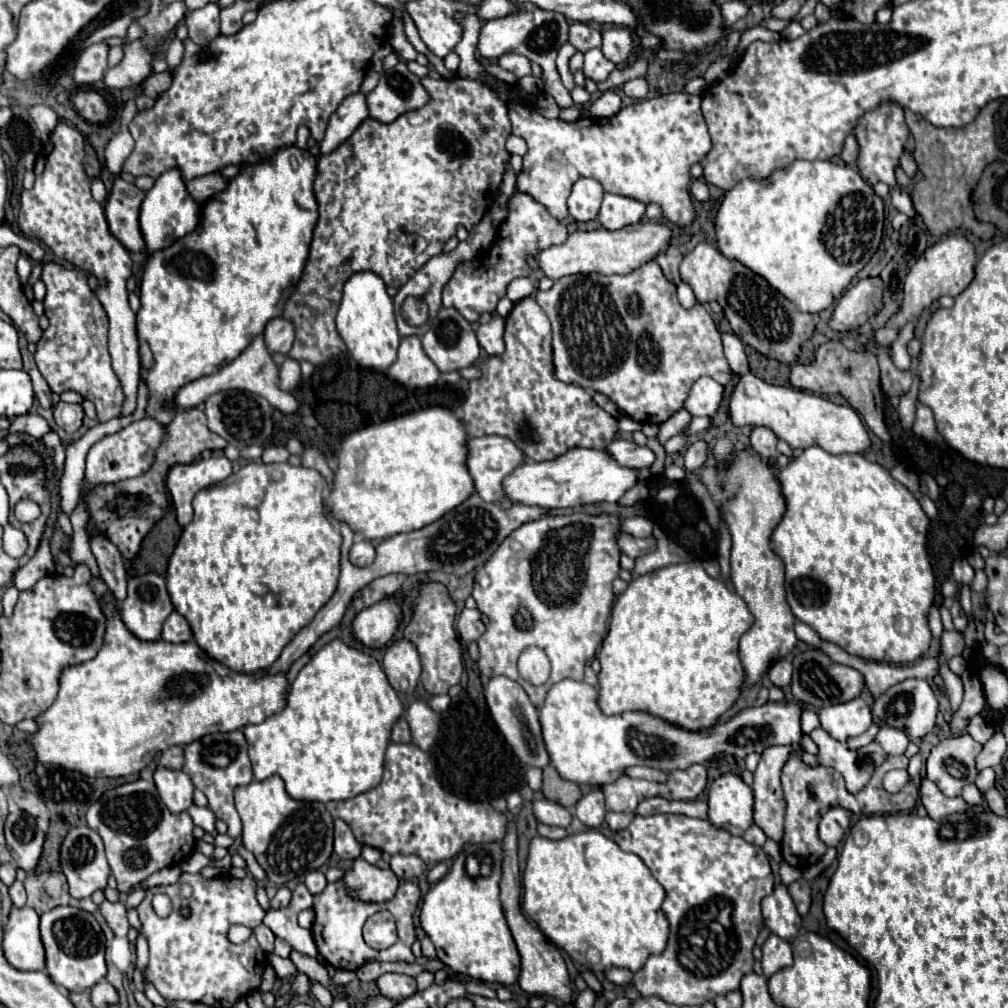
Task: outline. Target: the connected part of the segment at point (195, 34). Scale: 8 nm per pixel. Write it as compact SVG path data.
M209 3L203 9L191 11L185 17L185 25L189 27L189 39L203 45L211 43L219 35L219 7Z

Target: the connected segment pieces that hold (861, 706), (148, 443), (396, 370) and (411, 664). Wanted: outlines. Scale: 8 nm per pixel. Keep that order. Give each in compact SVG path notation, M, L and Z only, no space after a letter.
M861 697L847 703L823 707L817 715L821 727L837 741L845 741L847 737L857 737L865 733L873 723L871 709L867 701L863 701Z
M151 417L135 421L115 435L103 437L87 453L87 471L85 471L83 491L87 491L91 487L91 483L93 485L97 485L97 483L117 483L117 481L123 481L123 479L129 479L129 477L143 475L145 471L149 471L151 463L155 461L155 451L159 449L159 445L163 443L165 437L167 437L165 425L159 423L157 419L151 419Z
M403 337L399 345L399 357L389 367L389 375L405 387L423 389L433 387L441 373L425 355L419 337Z
M407 639L391 643L383 657L383 671L397 693L413 693L421 675L417 647Z

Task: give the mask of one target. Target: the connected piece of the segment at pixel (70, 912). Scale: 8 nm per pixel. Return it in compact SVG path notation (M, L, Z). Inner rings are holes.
M55 907L41 915L41 939L47 951L49 977L67 991L89 991L107 975L105 935L97 919L77 907Z

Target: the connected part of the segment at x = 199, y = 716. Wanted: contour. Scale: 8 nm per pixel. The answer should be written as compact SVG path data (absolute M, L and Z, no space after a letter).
M111 605L103 607L103 611L107 615L107 633L105 633L103 649L97 653L95 659L91 659L87 663L81 663L81 665L75 665L75 667L67 667L63 671L61 681L59 681L61 687L59 687L59 695L57 695L55 703L45 713L41 713L37 717L41 729L35 735L31 735L31 745L37 751L37 759L41 763L53 763L53 765L59 765L59 767L65 767L65 769L79 771L79 773L89 775L89 777L127 777L127 775L133 775L133 773L139 773L141 769L145 769L159 751L165 751L171 745L189 745L195 739L201 739L203 735L209 735L209 733L219 733L219 731L229 733L229 731L241 729L241 727L251 725L251 723L261 723L263 719L267 719L269 715L281 711L287 705L287 689L289 689L287 673L267 675L267 671L263 671L261 675L245 675L245 673L235 673L235 671L227 669L227 679L221 679L221 675L213 667L211 657L207 657L207 653L197 643L189 641L189 643L175 645L175 643L167 643L167 641L149 641L149 643L141 641L131 631L127 631L121 617L117 615L117 611Z

